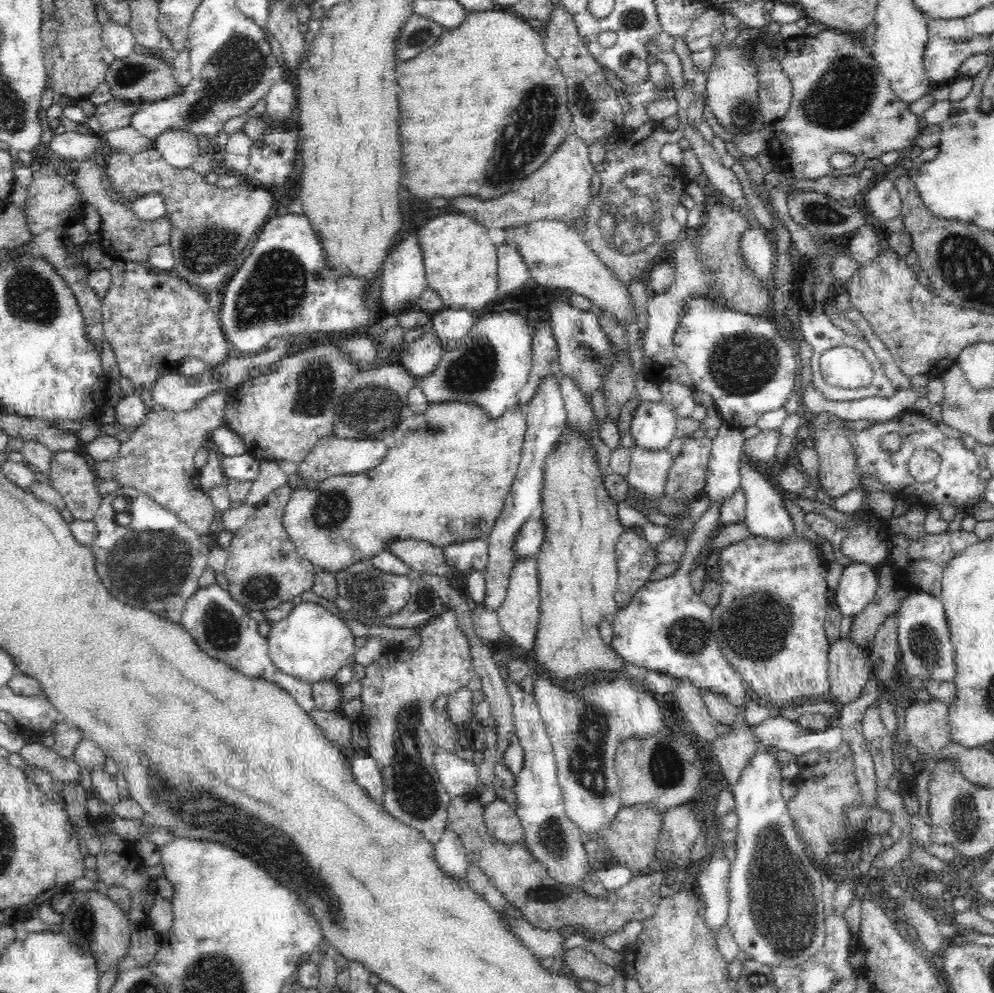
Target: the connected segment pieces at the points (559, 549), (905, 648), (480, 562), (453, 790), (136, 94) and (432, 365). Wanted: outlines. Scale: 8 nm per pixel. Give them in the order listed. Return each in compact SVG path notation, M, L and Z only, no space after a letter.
M565 424L561 430L561 436L557 442L553 444L553 448L549 454L545 456L544 463L541 466L541 503L542 503L542 520L544 520L544 542L541 543L541 551L537 554L537 576L539 580L540 591L540 624L536 634L535 659L536 663L540 663L540 667L544 667L544 671L550 672L556 679L576 679L581 675L592 675L593 671L620 671L623 673L625 661L618 655L611 644L606 644L599 634L600 622L606 620L613 625L613 618L616 615L618 607L615 602L615 592L618 578L618 565L616 556L617 542L623 525L619 520L619 511L616 508L616 502L611 497L607 488L602 484L602 478L598 474L598 460L596 454L592 450L592 444L586 438L580 438L576 434L576 430L571 424Z
M922 590L909 593L896 612L900 651L899 669L909 677L924 681L954 682L957 667L950 643L948 620L939 596Z
M488 537L443 546L443 555L456 570L483 571L488 562Z
M440 752L433 760L440 782L452 797L472 795L478 786L478 767L454 754Z
M133 51L132 54L126 58L120 58L120 60L114 59L106 73L105 81L111 88L113 98L124 101L125 104L153 103L174 97L182 91L182 87L174 78L170 65L164 59L153 57L142 51Z
M435 332L424 333L413 342L402 346L398 364L418 379L436 370L437 363L445 351Z

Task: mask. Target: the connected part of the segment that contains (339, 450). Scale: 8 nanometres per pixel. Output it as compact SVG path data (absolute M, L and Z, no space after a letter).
M324 437L318 441L302 462L298 463L297 473L304 479L323 480L336 474L362 474L378 466L390 447L389 441L382 439Z

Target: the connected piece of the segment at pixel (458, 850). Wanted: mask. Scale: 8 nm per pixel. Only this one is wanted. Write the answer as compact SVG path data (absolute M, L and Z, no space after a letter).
M445 830L435 844L435 859L440 868L455 878L466 878L470 866L461 838L451 830Z

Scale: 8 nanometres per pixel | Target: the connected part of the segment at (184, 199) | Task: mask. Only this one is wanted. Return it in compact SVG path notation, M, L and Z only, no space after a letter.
M149 146L144 151L137 154L123 154L113 152L108 158L108 166L106 166L106 177L110 180L110 186L114 192L120 192L124 200L138 200L150 193L158 193L165 203L166 217L170 217L172 223L172 232L169 238L175 257L176 275L186 280L192 285L199 286L204 290L216 290L222 288L224 280L228 276L234 275L234 268L230 266L232 260L236 256L242 254L242 250L246 248L246 244L250 242L250 238L254 236L254 232L262 230L270 210L272 210L272 194L268 190L264 190L264 186L256 186L245 180L236 187L222 188L219 184L206 183L203 174L196 172L193 168L172 167L172 164L166 163L164 158L160 156L155 146Z

